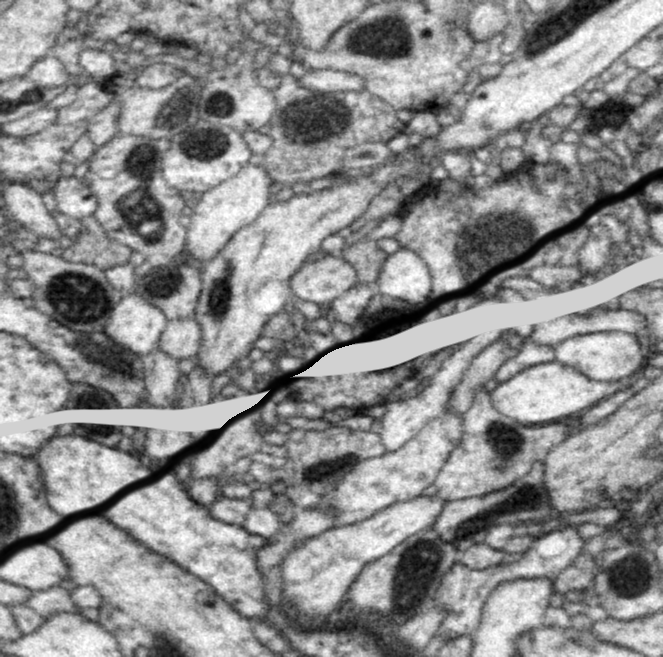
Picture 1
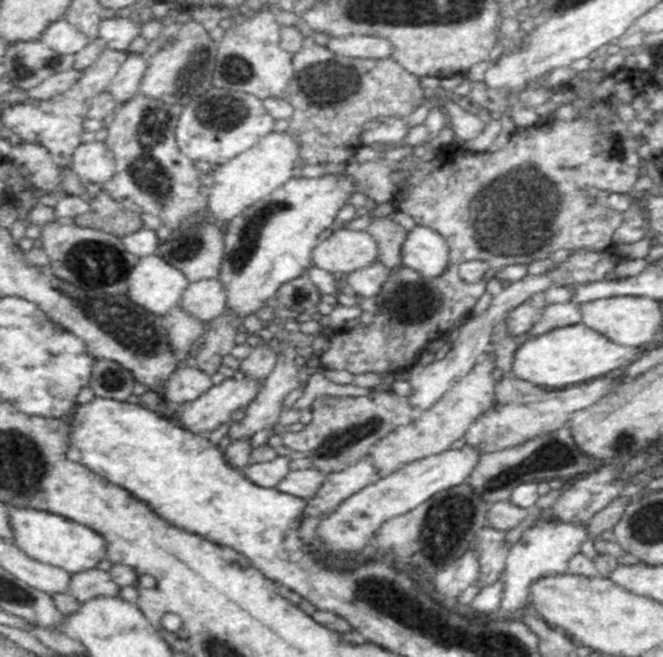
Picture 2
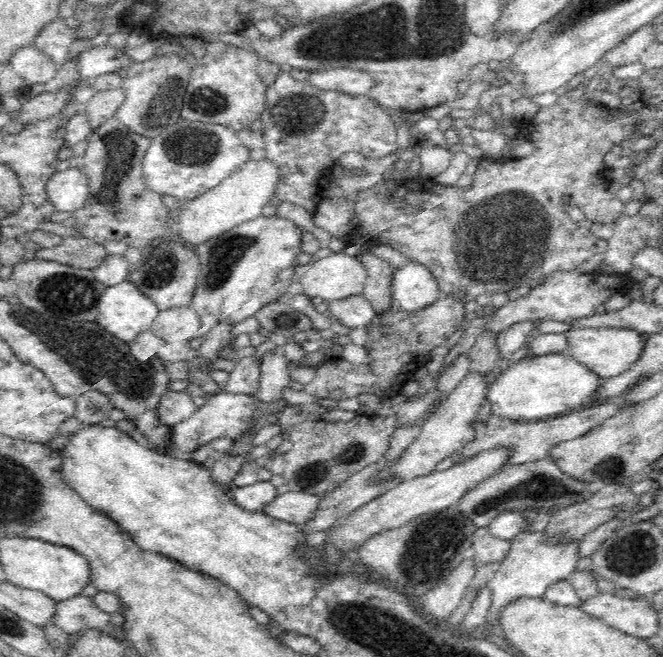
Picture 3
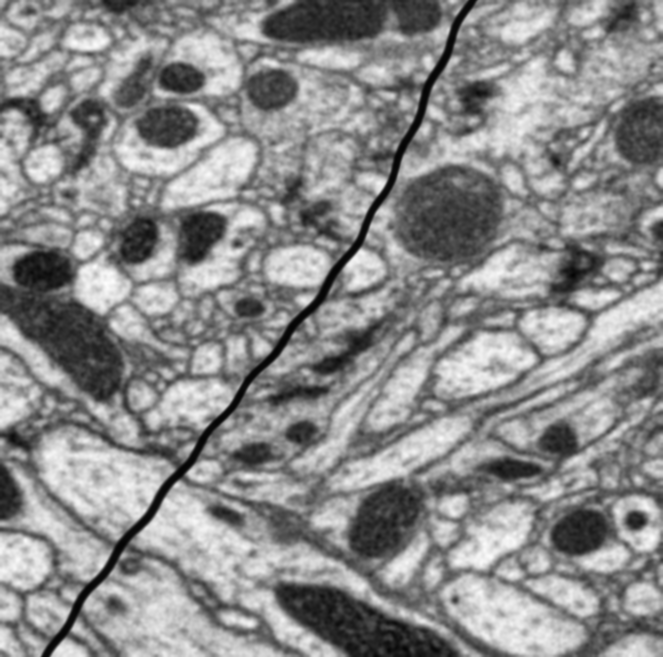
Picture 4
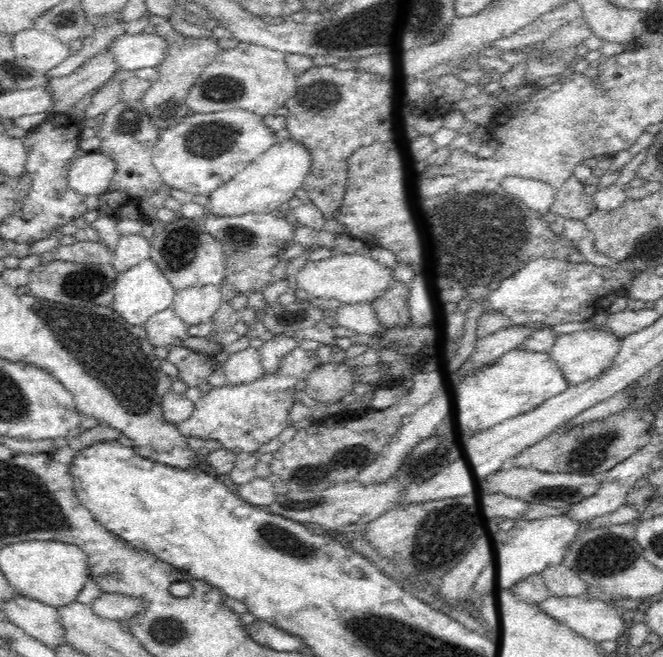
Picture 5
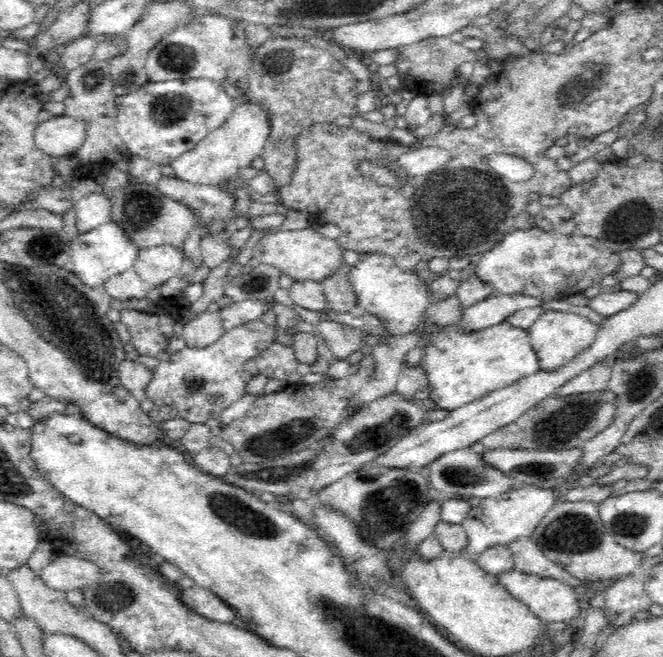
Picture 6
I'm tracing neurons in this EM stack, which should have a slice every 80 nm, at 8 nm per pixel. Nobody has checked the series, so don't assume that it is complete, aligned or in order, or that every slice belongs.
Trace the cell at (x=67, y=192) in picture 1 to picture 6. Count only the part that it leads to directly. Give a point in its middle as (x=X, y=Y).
(x=59, y=138)

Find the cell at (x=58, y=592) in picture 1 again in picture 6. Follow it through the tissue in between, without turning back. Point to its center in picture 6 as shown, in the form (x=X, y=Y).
(x=49, y=608)

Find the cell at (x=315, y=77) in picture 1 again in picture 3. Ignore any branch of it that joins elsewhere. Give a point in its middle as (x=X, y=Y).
(x=349, y=81)

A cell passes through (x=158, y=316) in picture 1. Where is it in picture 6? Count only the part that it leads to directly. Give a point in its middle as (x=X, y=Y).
(x=106, y=252)

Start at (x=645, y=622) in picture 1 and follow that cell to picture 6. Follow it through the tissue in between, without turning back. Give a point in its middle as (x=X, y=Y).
(x=553, y=600)

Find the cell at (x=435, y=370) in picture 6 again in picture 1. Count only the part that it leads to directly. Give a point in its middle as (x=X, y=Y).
(x=551, y=393)

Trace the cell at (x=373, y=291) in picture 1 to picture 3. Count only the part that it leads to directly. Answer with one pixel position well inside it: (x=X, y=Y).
(x=356, y=312)

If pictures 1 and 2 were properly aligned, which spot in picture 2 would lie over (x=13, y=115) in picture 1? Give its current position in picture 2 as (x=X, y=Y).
(x=31, y=86)

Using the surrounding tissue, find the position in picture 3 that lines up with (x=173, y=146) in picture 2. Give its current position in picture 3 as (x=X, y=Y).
(x=144, y=180)

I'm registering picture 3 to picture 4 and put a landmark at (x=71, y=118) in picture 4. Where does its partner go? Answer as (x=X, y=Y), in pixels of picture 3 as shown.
(x=97, y=138)

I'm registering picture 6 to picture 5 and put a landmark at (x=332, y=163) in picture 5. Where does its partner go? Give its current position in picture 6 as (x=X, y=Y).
(x=285, y=137)

